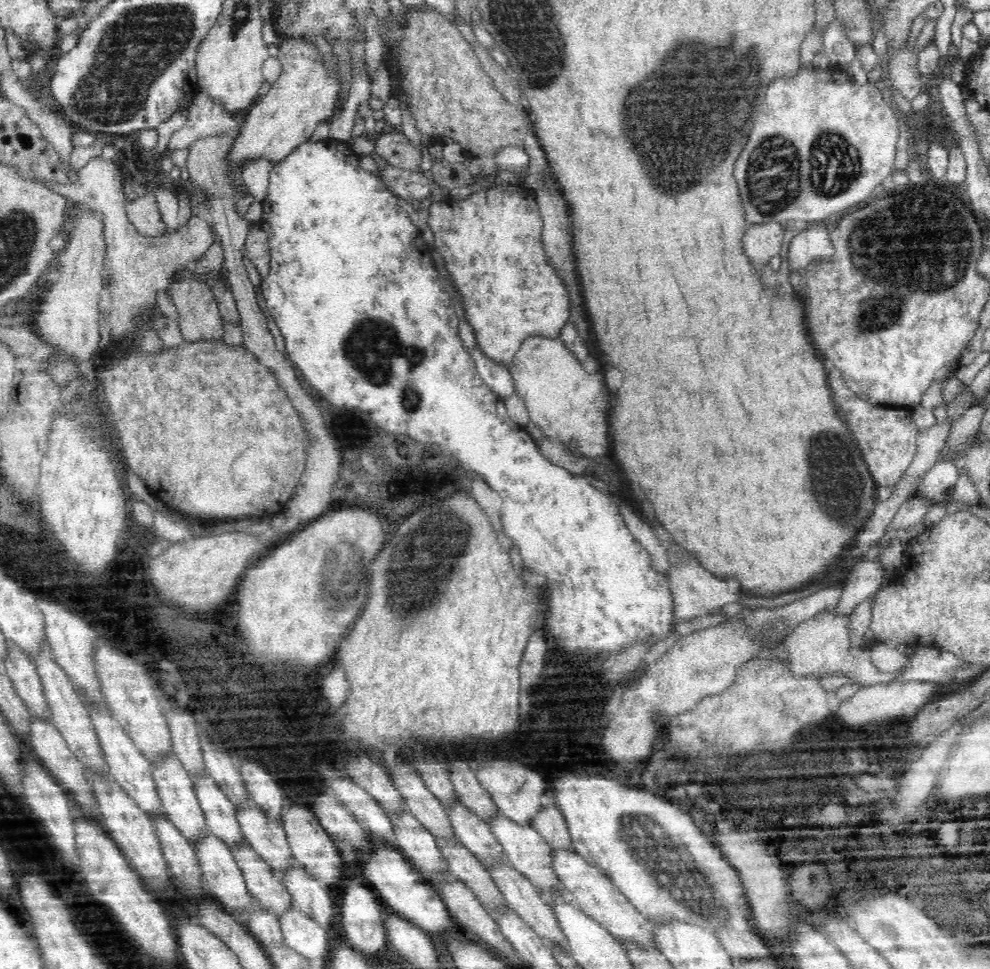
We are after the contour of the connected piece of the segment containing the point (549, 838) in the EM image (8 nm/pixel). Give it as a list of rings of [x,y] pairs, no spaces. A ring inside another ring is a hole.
[[[553,803],[544,807],[533,820],[533,828],[555,850],[575,851],[564,813]]]

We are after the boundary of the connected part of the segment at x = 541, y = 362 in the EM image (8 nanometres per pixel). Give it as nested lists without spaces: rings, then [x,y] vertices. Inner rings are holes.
[[[560,337],[526,339],[510,365],[515,380],[516,394],[527,404],[531,422],[535,423],[552,441],[576,439],[588,459],[598,460],[609,455],[606,437],[606,383],[605,371],[586,376],[576,357],[564,347]]]

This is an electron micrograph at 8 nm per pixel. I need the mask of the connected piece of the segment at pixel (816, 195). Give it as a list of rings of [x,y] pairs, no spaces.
[[[811,68],[799,70],[794,78],[777,78],[772,80],[766,88],[766,94],[760,106],[760,112],[756,114],[754,128],[750,132],[748,144],[742,150],[738,162],[736,162],[736,184],[738,184],[738,194],[740,194],[740,204],[742,204],[742,217],[745,224],[764,224],[774,221],[775,223],[797,220],[802,223],[820,222],[841,215],[842,210],[849,206],[854,206],[864,199],[870,198],[870,194],[889,178],[892,173],[894,156],[896,153],[896,143],[898,138],[897,116],[892,109],[884,103],[881,91],[874,84],[867,83],[858,86],[852,80],[851,75],[845,72],[822,72],[822,68],[817,70]]]

